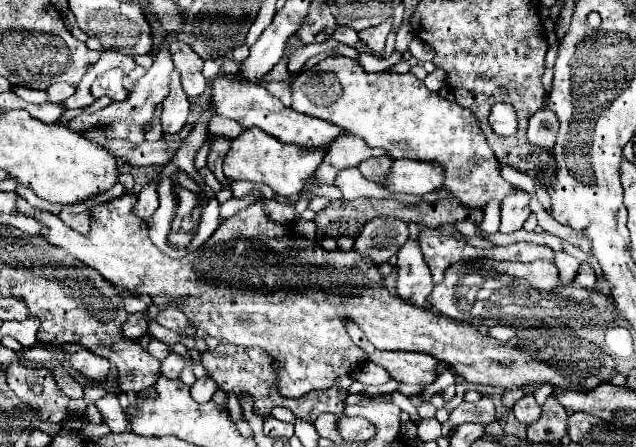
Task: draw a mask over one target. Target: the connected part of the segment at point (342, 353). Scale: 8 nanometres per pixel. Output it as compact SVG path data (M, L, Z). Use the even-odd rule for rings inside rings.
M124 194L94 206L90 210L90 232L82 236L58 216L30 206L22 196L16 198L18 212L38 220L44 226L40 234L52 246L66 250L72 258L98 270L110 284L122 286L134 294L148 294L154 304L182 298L182 312L196 328L204 328L210 336L230 344L268 350L272 358L276 358L278 394L284 398L300 398L310 390L330 388L338 376L352 372L366 360L364 352L344 332L344 318L358 322L378 350L424 352L440 362L448 362L454 372L468 382L490 384L504 390L542 382L566 388L592 388L600 382L608 382L616 372L612 356L602 352L596 344L576 336L568 326L518 330L508 344L500 344L490 336L482 336L472 324L418 308L392 296L386 288L356 294L360 286L384 286L384 280L372 262L360 258L354 250L326 252L316 242L306 242L290 226L268 220L260 202L222 220L214 238L198 250L198 268L186 260L172 260L158 248L152 248L152 254L144 248L144 256L140 256L140 252L126 252L130 250L126 244L152 242L148 238L146 222L132 212L134 204L136 196ZM100 226L108 230L104 232L104 238L100 238ZM188 294L194 294L196 300L186 300Z

